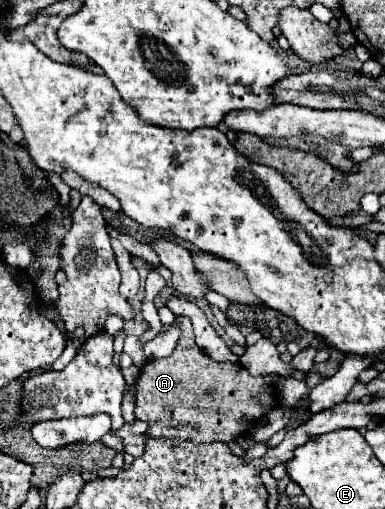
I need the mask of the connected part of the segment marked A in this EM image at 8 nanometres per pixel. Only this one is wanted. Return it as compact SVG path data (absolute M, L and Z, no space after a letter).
M178 315L172 327L180 327L180 339L170 357L148 359L140 371L136 383L136 419L150 423L150 437L164 439L190 439L190 441L222 441L230 443L232 451L244 455L234 443L236 435L242 435L246 427L240 419L256 421L272 411L276 401L276 391L264 385L262 377L250 375L244 367L232 361L214 361L196 345L192 321Z

